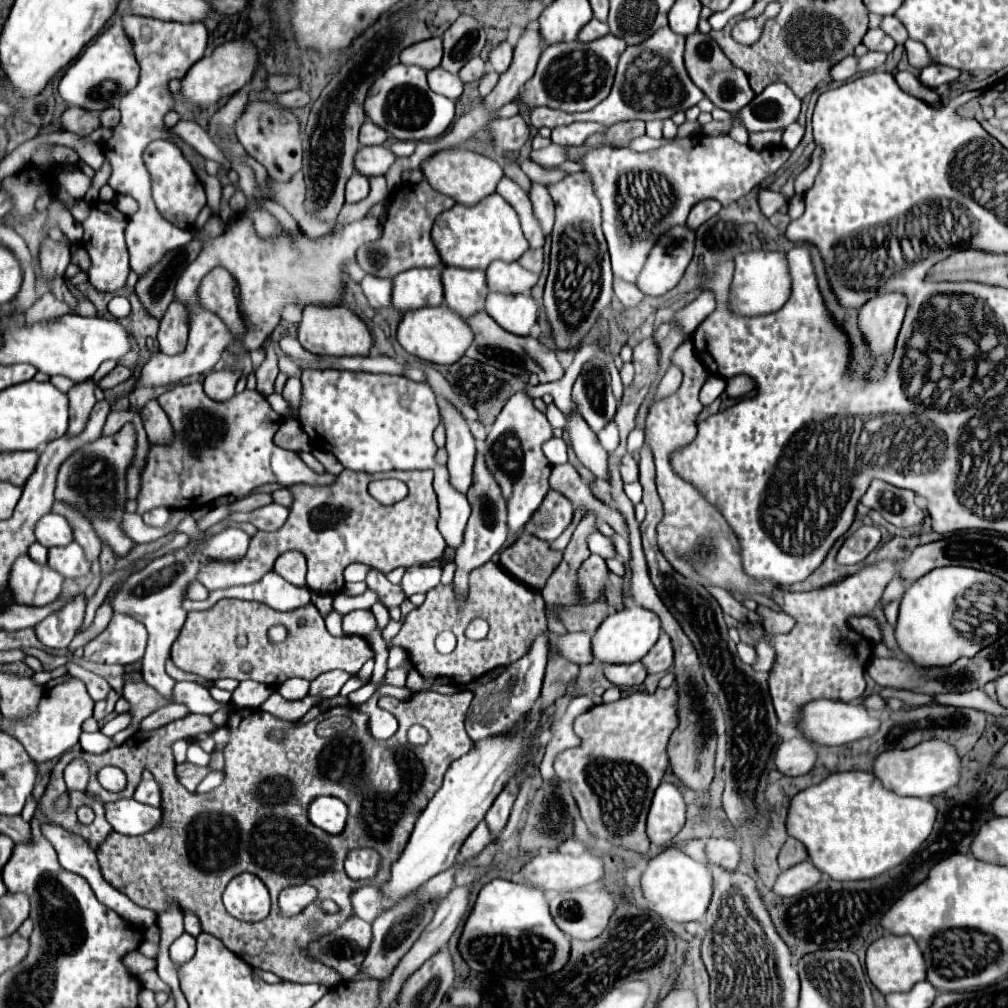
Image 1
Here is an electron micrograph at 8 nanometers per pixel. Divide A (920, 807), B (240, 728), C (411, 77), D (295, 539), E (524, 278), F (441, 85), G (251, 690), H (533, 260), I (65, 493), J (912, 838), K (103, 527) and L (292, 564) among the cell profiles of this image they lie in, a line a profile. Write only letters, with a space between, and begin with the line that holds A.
A J
B
C
D
E
F
G
H
I K
L

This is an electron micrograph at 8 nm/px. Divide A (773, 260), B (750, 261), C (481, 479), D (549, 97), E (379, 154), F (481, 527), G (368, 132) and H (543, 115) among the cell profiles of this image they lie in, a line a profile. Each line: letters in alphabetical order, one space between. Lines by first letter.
A B
C F
D
E
G
H

